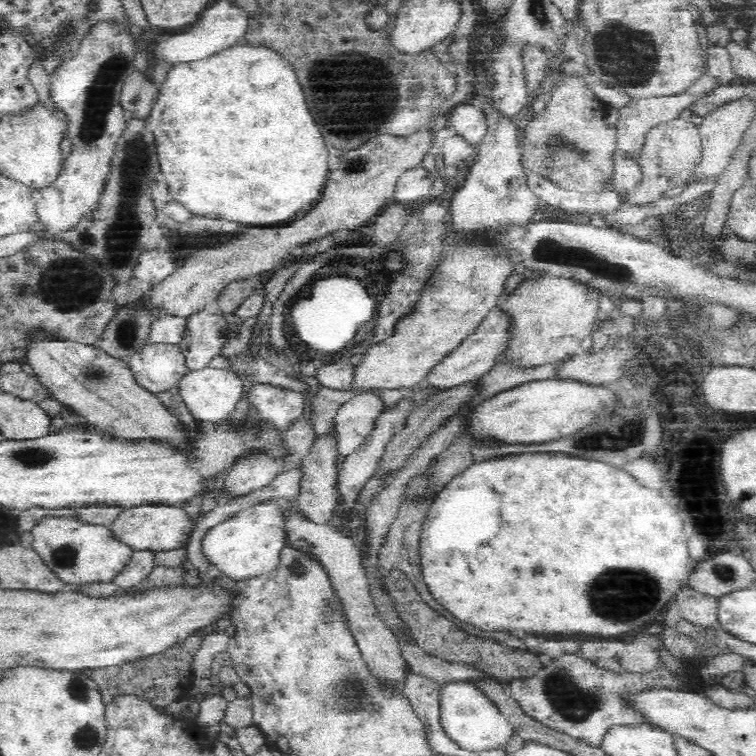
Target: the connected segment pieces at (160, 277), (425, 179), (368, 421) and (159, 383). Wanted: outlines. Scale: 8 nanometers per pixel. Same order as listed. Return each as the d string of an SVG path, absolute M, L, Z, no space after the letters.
M154 248L140 251L132 269L132 276L157 284L170 276L176 268L172 251L165 249L164 252L160 252Z
M421 164L404 171L398 177L393 201L408 203L415 200L430 200L429 192L434 184L431 171Z
M374 391L358 393L350 398L338 412L333 424L333 428L338 433L338 449L340 449L340 454L347 457L349 454L356 452L362 446L365 438L374 428L378 416L384 410L384 400L382 400L380 395L374 393Z
M146 345L128 358L127 363L134 383L150 394L178 387L188 372L178 345Z

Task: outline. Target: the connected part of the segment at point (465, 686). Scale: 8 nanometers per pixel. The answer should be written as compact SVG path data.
M452 681L441 684L439 713L440 722L448 736L466 750L484 751L504 745L513 734L508 719L475 683Z

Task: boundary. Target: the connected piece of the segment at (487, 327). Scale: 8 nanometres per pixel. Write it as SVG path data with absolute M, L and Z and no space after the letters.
M497 310L490 311L475 328L473 334L464 338L457 348L450 354L446 354L435 366L430 368L430 372L424 378L426 388L432 390L444 390L482 378L495 366L496 359L502 354L503 346L506 344L506 332L509 321Z

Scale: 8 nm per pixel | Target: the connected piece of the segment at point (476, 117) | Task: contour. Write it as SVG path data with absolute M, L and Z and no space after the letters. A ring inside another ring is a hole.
M457 105L449 112L447 125L468 144L476 145L486 132L485 118L478 108Z

